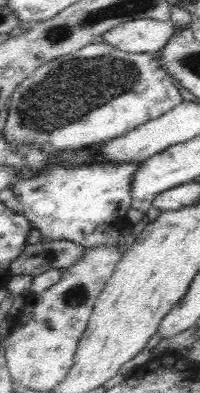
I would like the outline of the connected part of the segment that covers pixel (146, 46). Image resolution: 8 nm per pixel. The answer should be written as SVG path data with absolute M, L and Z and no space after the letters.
M143 18L123 22L101 36L104 42L122 52L154 54L162 50L162 46L172 38L175 30L170 20Z

